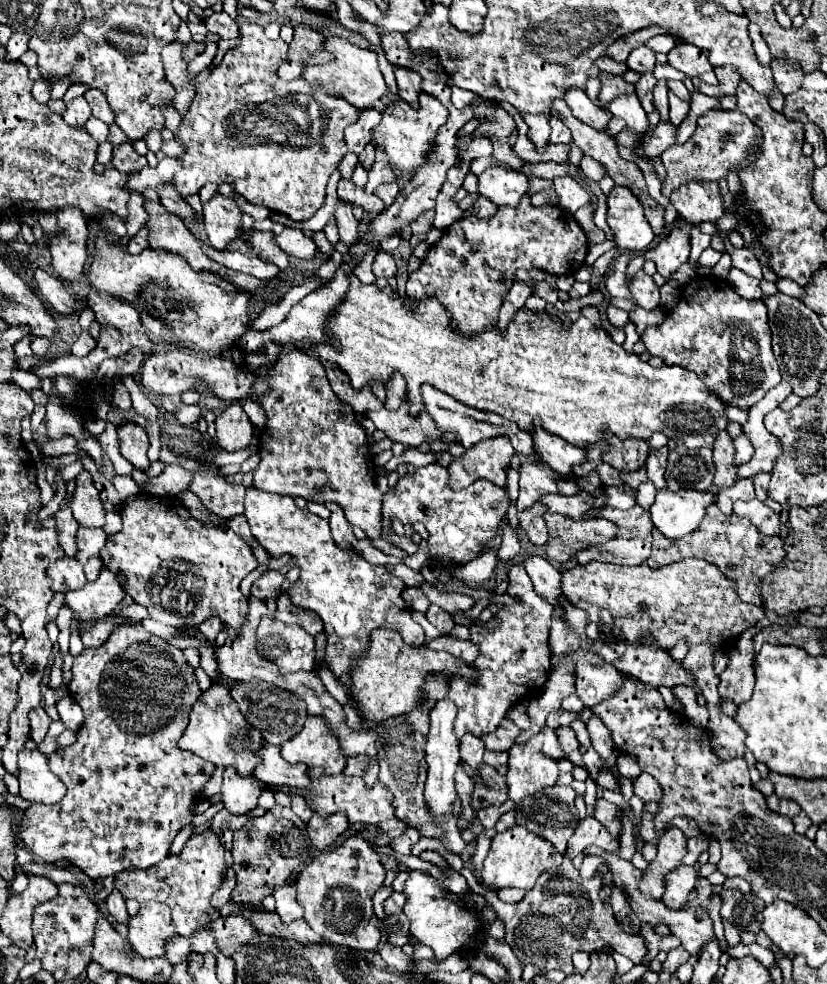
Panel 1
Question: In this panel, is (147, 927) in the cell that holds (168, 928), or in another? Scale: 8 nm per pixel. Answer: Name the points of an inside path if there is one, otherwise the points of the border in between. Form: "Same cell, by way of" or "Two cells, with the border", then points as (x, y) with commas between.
Same cell, by way of (156, 925)

